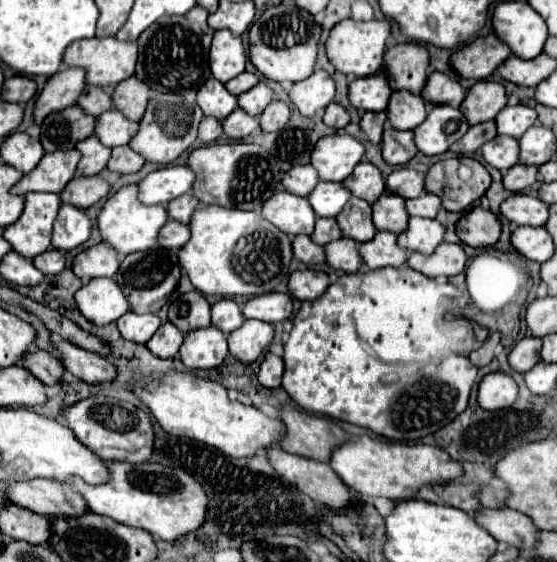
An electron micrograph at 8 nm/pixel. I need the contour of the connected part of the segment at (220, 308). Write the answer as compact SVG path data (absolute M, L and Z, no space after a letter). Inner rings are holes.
M220 299L212 305L212 325L218 327L224 335L238 329L242 323L244 323L244 315L232 299Z

